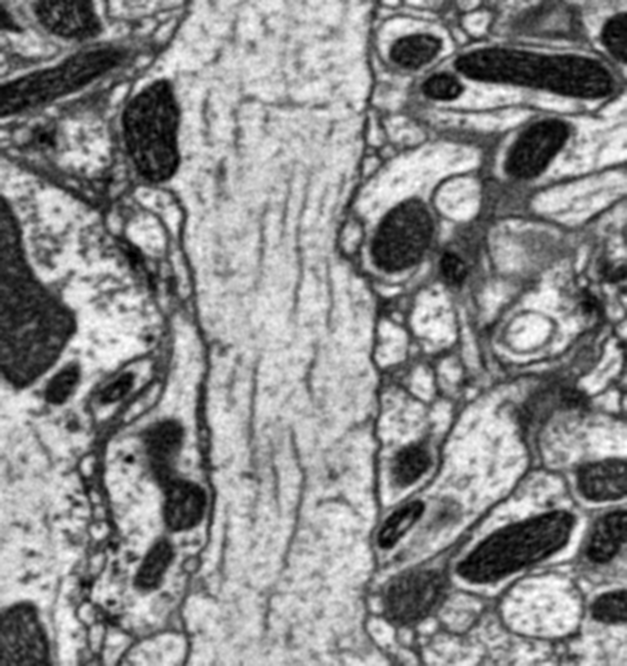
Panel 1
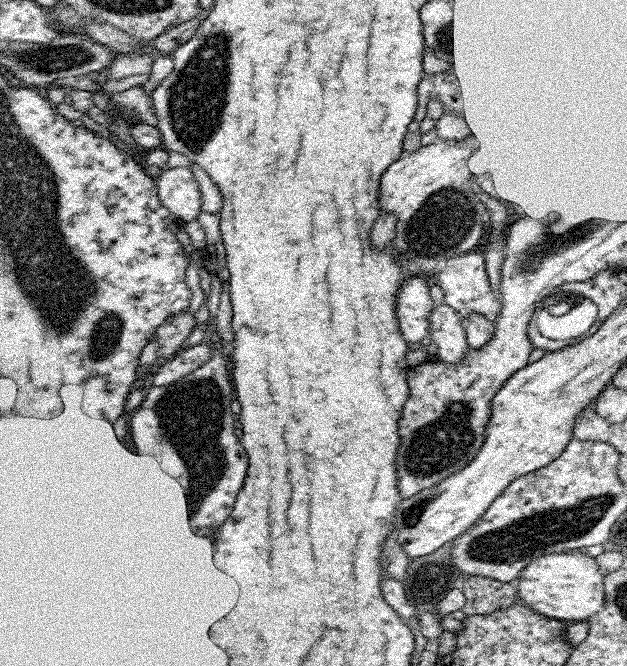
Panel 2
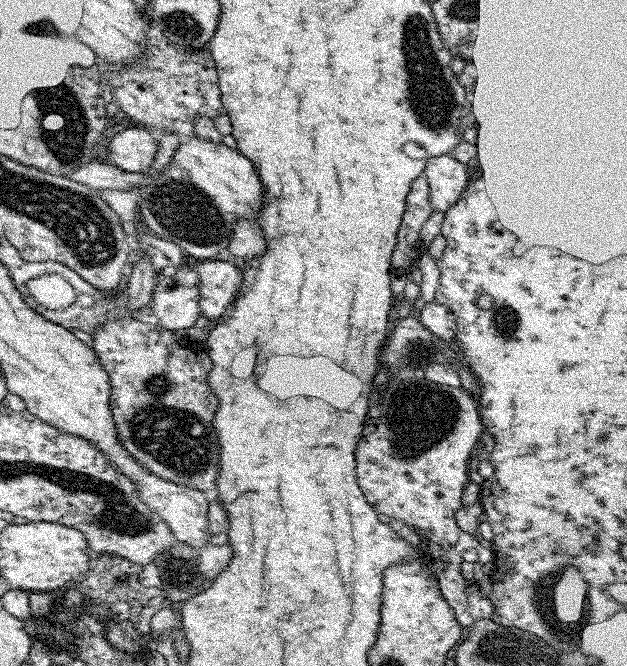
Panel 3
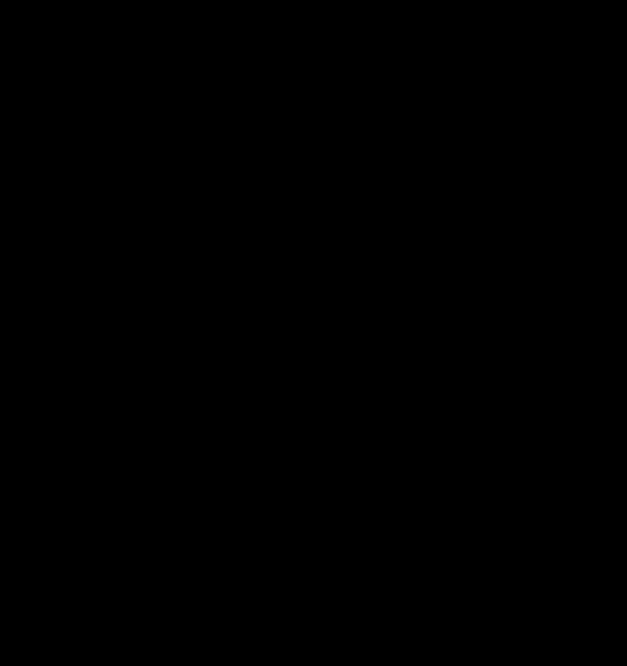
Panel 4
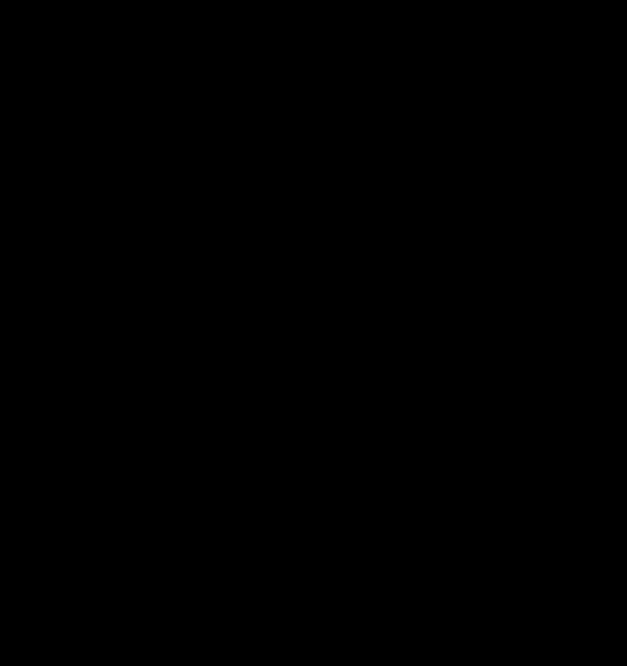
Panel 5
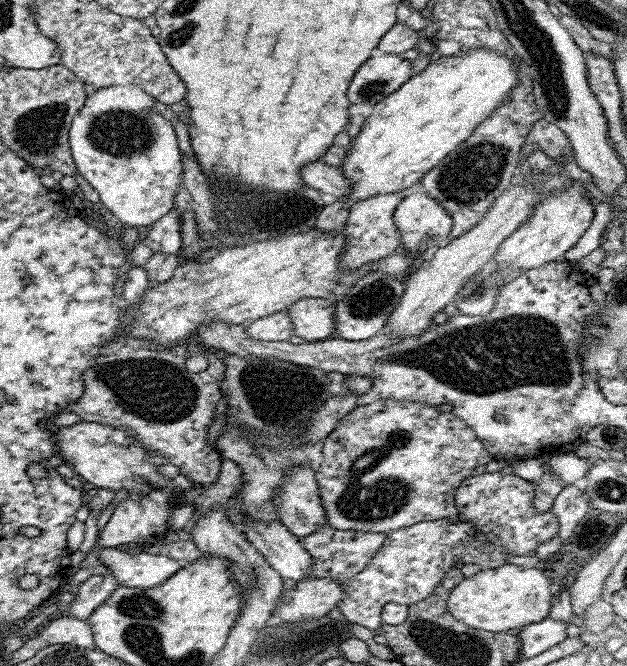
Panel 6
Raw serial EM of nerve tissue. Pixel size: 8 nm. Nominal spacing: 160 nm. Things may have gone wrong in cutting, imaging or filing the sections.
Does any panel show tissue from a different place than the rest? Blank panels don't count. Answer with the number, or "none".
none

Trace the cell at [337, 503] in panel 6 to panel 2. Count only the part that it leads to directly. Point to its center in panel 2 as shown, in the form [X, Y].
[443, 425]

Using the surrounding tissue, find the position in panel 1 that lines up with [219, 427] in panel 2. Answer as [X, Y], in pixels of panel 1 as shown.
[185, 459]

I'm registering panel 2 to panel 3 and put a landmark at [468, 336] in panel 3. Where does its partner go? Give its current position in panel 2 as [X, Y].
[144, 333]

